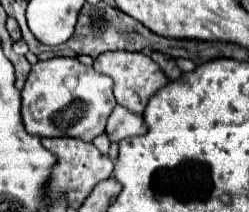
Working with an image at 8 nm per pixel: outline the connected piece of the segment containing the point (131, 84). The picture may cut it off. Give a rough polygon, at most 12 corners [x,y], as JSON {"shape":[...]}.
{"shape":[[110,50],[94,70],[114,80],[120,106],[142,114],[168,84],[142,52]]}

